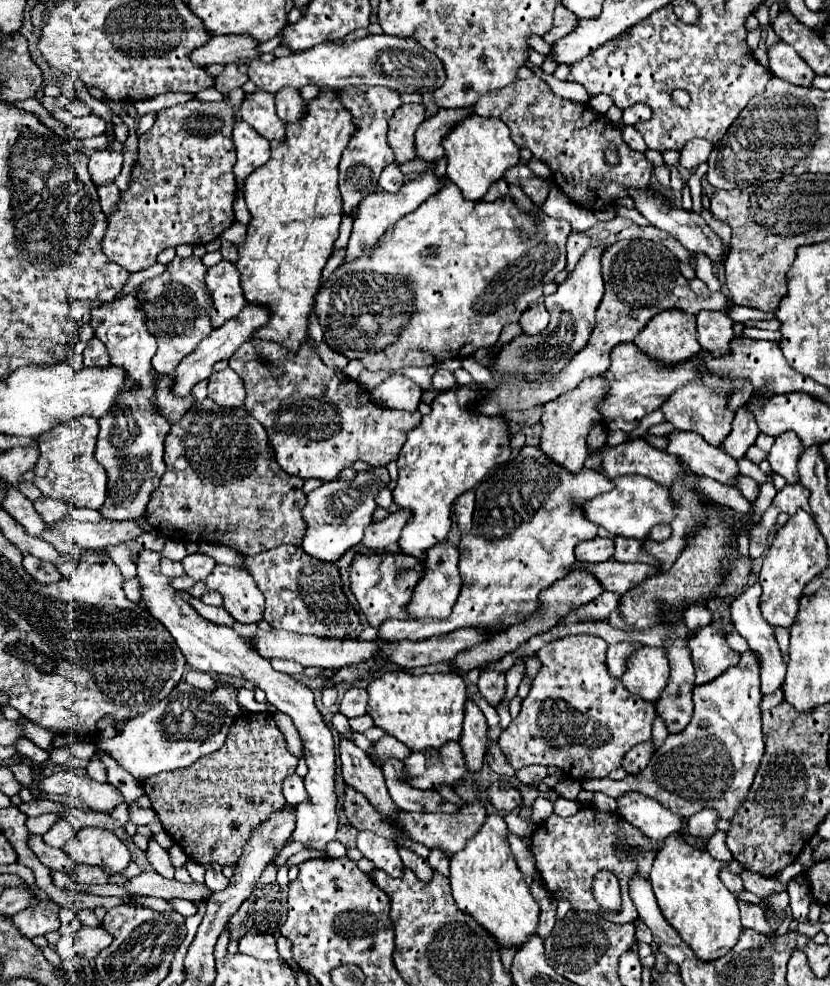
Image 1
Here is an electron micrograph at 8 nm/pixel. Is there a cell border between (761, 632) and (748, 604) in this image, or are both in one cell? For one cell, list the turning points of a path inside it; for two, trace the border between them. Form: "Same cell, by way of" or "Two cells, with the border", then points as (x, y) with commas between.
Same cell, by way of (755, 617)

